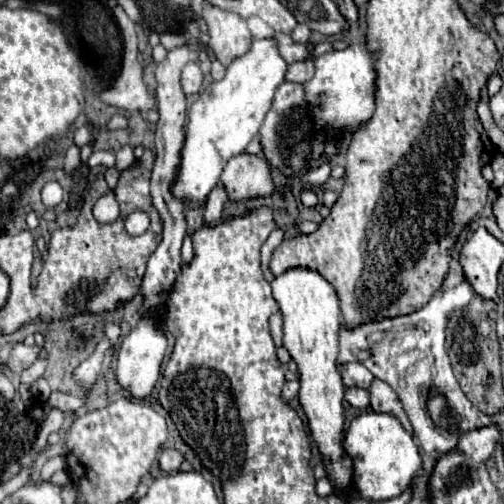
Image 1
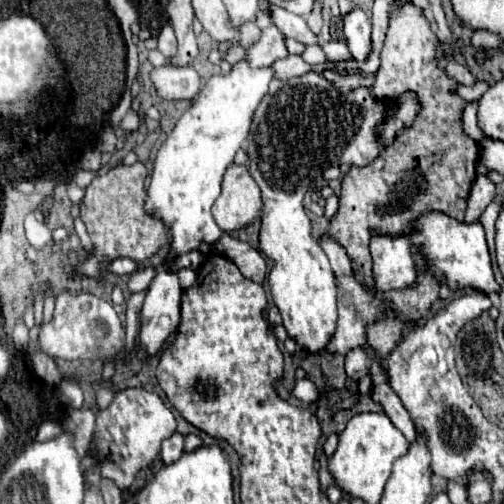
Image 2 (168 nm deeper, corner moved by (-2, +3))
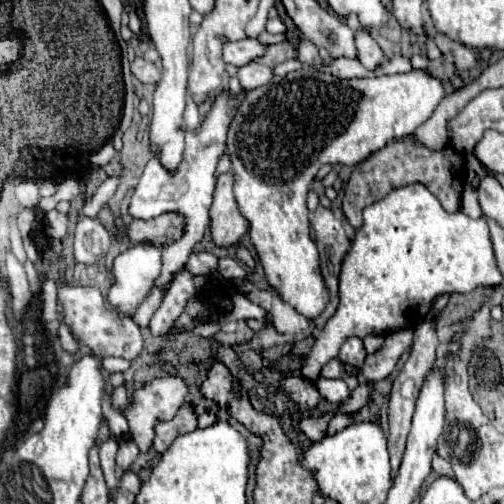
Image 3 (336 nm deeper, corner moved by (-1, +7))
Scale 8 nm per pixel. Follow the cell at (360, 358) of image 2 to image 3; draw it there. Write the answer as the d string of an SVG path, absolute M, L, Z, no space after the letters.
M350 336L348 340L344 340L344 344L340 346L340 356L338 356L342 364L360 368L364 364L364 358L366 358L366 350L358 336Z

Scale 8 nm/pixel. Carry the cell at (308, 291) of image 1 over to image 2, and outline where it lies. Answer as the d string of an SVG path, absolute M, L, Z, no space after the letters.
M315 72L289 80L271 80L269 92L255 110L245 150L249 156L249 174L259 184L263 198L259 250L275 262L267 280L269 290L275 306L283 316L283 326L287 328L289 336L297 340L301 348L307 348L311 352L323 350L325 344L329 342L329 336L333 336L333 328L337 322L335 276L323 248L311 234L311 220L303 208L305 192L309 190L311 182L319 174L323 174L323 170L327 170L329 166L371 164L385 146L393 144L393 140L401 134L401 130L409 128L415 122L419 110L421 102L415 92L403 92L397 100L379 100L367 86L359 86L347 94L341 94L333 86L333 82Z

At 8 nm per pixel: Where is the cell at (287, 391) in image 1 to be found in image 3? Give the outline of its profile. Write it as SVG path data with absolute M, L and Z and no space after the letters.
M318 378L316 380L316 388L322 394L324 400L340 404L350 396L348 386L344 384L344 380L328 380L328 378Z

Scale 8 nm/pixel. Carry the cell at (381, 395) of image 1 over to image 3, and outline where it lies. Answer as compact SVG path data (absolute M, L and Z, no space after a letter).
M368 334L368 336L364 338L364 348L366 348L366 352L372 354L372 352L380 350L380 348L384 346L384 340L386 340L386 334Z

